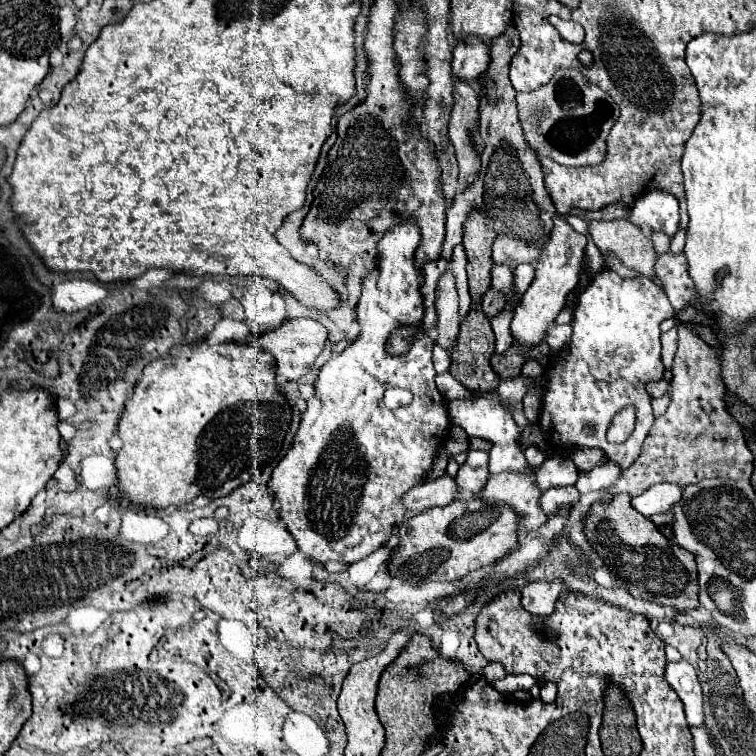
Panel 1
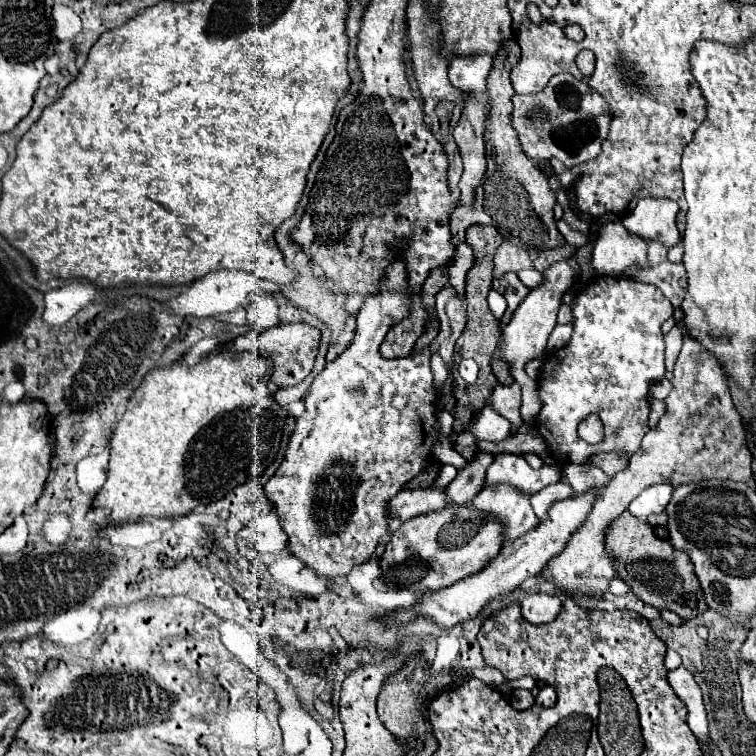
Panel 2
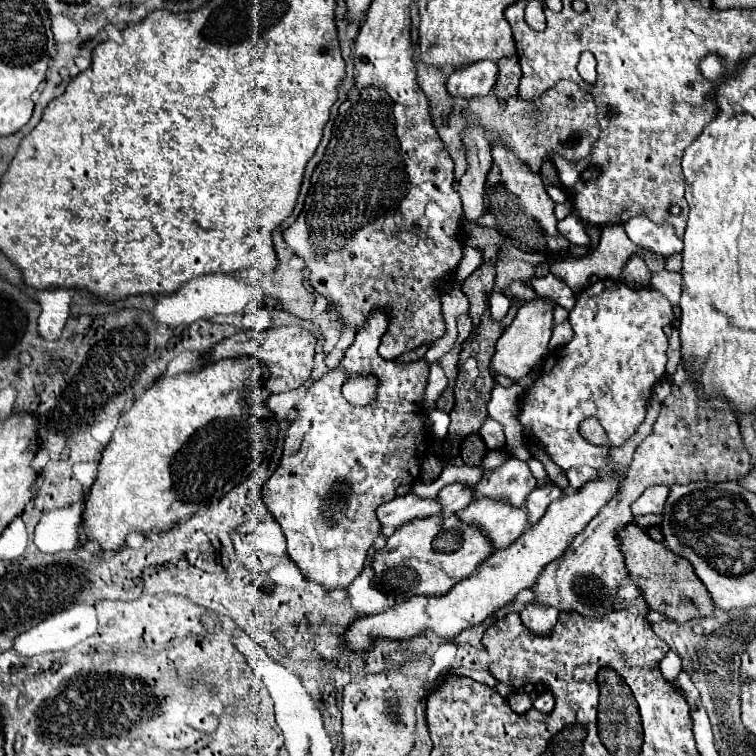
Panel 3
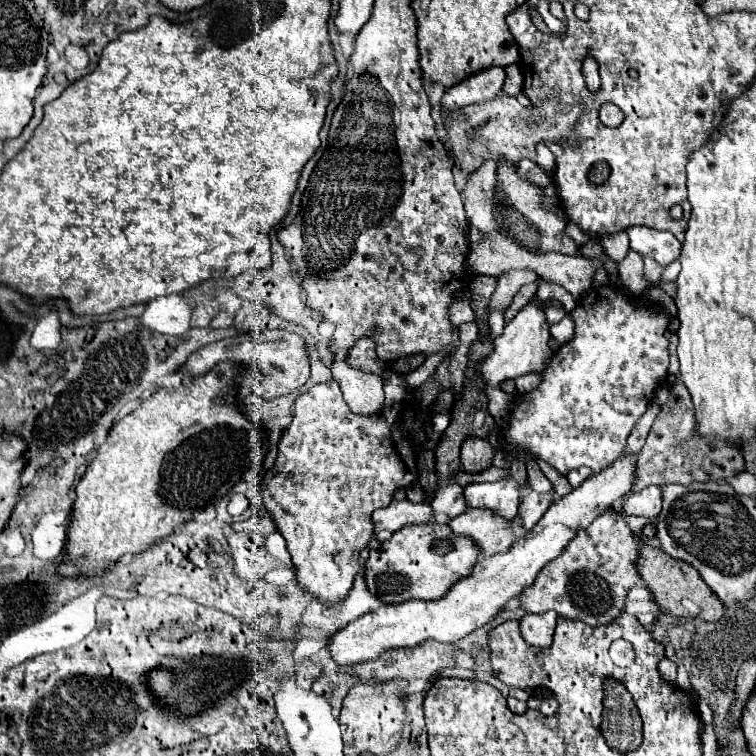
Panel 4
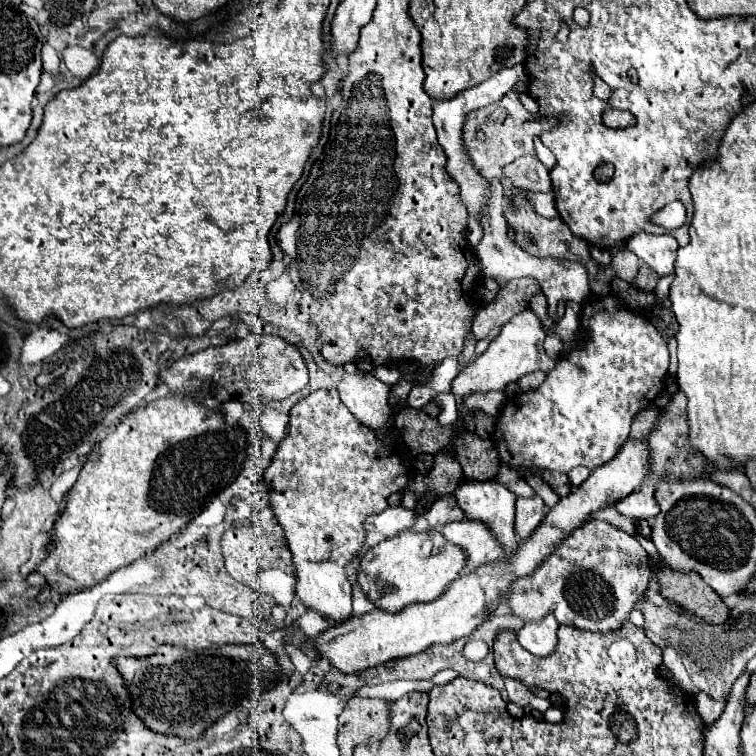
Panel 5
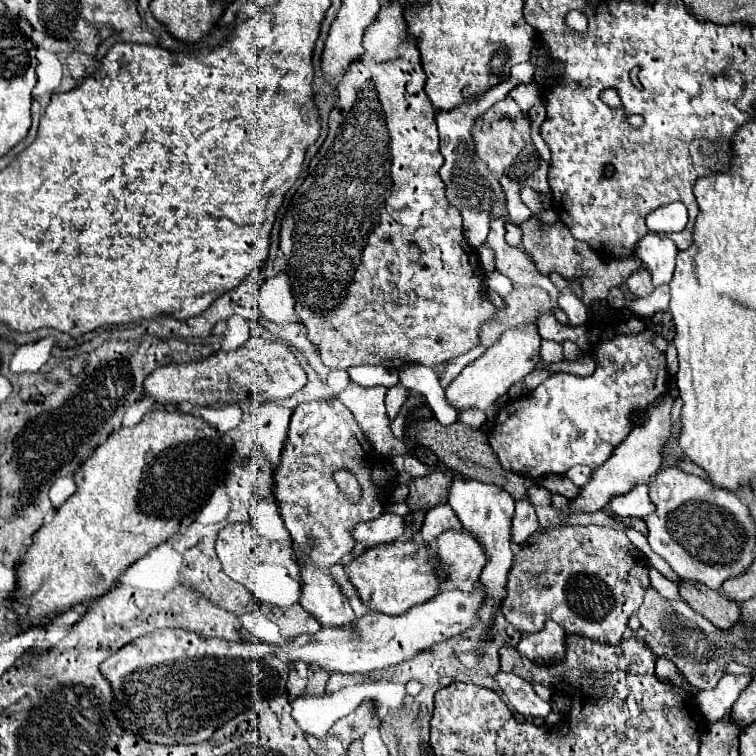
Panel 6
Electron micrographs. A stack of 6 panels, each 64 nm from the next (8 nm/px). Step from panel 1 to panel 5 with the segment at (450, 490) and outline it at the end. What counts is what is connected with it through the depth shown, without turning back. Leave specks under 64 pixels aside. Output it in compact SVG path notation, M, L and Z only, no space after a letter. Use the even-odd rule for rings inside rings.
M392 506L380 514L368 516L364 528L366 532L378 532L378 534L384 534L384 538L390 538L390 536L396 536L398 532L410 530L414 526L414 520L416 520L416 514L412 510L404 510L402 506Z

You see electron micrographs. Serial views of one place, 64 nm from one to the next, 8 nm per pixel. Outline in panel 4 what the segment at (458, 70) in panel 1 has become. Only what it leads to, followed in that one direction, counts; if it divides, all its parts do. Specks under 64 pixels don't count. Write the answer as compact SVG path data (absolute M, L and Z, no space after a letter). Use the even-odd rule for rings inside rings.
M488 68L482 70L468 80L456 84L454 88L446 90L440 108L462 108L470 104L482 104L486 100L494 100L506 82L504 68Z

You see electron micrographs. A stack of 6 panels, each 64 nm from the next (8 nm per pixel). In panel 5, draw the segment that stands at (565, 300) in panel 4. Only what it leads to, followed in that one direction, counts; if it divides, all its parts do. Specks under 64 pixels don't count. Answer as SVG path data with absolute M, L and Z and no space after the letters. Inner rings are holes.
M537 294L530 302L531 309L542 322L544 329L547 332L552 332L556 322L548 316L548 304L544 294Z

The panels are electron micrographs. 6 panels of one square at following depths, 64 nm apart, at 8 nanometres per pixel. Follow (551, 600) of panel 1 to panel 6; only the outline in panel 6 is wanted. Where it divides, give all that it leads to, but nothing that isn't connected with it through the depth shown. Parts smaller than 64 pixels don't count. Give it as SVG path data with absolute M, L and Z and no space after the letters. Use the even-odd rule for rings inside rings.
M552 620L538 634L528 634L516 646L522 656L534 660L534 664L560 664L566 656L566 632Z

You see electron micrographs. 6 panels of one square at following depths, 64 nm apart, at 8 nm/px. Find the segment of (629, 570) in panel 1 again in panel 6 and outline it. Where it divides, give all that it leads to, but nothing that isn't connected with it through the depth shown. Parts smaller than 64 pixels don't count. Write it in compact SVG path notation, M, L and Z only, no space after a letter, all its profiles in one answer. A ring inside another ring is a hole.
M684 580L684 584L680 586L680 594L686 598L692 610L702 614L708 622L712 622L720 630L730 630L730 626L734 626L742 616L738 604L726 600L726 596L706 588L700 582Z

